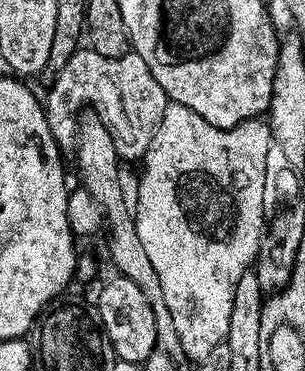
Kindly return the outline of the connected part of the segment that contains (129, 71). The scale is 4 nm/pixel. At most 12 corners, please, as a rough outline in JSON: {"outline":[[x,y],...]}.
{"outline":[[78,49],[43,95],[58,147],[89,104],[144,160],[171,102],[136,53]]}

